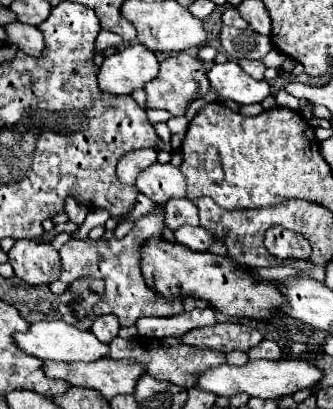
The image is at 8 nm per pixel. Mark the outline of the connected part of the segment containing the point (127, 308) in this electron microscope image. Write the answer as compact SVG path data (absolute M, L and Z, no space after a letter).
M157 206L149 214L135 220L131 232L123 240L111 238L109 242L101 242L101 240L89 240L89 238L87 240L73 240L71 238L59 250L63 266L61 266L59 280L51 282L51 286L49 286L51 292L61 294L77 278L93 276L93 278L103 278L105 284L107 284L107 294L93 308L93 312L97 316L115 314L119 318L121 326L133 326L137 322L137 318L141 318L141 316L173 316L173 314L179 314L183 310L181 298L167 300L167 298L159 296L153 288L149 288L145 284L145 278L143 278L143 272L141 272L141 248L153 236L163 238L163 228L165 228L165 210L161 206Z

